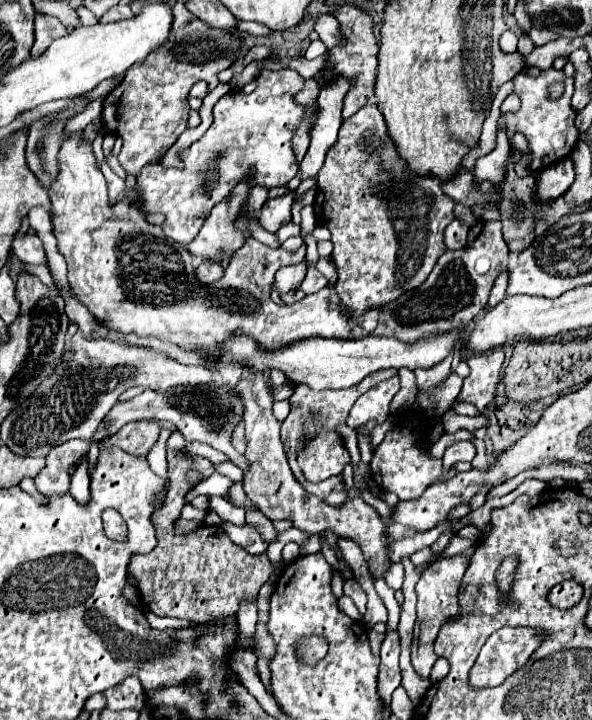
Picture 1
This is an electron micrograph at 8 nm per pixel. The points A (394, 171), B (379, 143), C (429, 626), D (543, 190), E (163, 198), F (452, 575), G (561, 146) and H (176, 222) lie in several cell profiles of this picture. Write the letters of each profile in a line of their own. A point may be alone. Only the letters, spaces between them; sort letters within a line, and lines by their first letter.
A B
C F
D
E H
G

